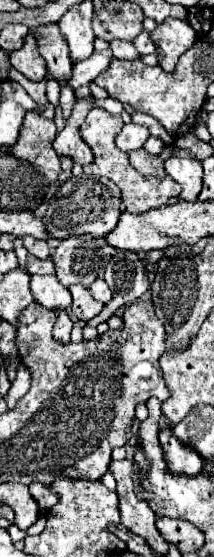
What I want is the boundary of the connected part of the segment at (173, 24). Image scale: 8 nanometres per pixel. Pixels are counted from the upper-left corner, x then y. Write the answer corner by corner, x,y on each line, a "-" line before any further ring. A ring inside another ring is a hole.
167,18
151,32
151,40
157,48
159,66
165,72
173,72
179,56
195,44
197,36
195,30
185,20

